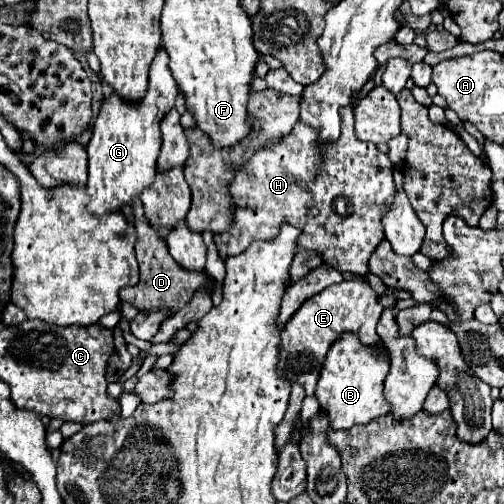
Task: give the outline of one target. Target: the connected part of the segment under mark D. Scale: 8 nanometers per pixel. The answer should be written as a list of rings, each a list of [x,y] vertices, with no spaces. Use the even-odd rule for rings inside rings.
[[[136,198],[136,202],[132,202],[132,212],[134,212],[134,226],[136,226],[136,232],[138,232],[136,258],[140,262],[140,282],[136,286],[130,286],[130,288],[120,290],[120,298],[122,300],[130,302],[138,310],[148,310],[148,308],[156,308],[156,306],[168,306],[168,308],[180,310],[180,308],[184,308],[190,302],[190,298],[198,292],[198,288],[204,288],[208,284],[208,290],[214,292],[216,284],[214,284],[212,278],[206,276],[206,272],[196,274],[196,272],[184,270],[168,254],[168,246],[166,246],[164,238],[160,238],[156,234],[156,230],[152,230],[150,222],[146,220],[140,198]],[[182,292],[188,292],[188,294],[182,294]]]

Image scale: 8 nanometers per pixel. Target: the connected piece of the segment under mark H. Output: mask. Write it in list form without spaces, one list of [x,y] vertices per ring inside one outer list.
[[[344,106],[344,126],[342,134],[336,142],[328,142],[328,146],[316,146],[316,130],[304,126],[304,122],[296,122],[292,134],[286,134],[284,140],[272,142],[272,146],[260,146],[248,164],[236,172],[234,182],[230,184],[230,196],[234,202],[234,222],[228,230],[214,234],[214,242],[222,260],[228,256],[236,256],[244,252],[254,240],[270,242],[280,232],[284,222],[292,222],[300,228],[300,238],[296,242],[296,254],[300,250],[316,250],[324,264],[340,270],[342,274],[368,274],[368,258],[376,250],[376,246],[384,240],[382,218],[386,210],[392,208],[392,198],[396,194],[392,182],[392,162],[372,142],[360,142],[354,134],[354,116],[352,106]]]

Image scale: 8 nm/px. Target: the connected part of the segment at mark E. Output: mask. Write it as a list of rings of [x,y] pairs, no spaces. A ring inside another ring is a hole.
[[[352,278],[340,284],[332,284],[320,294],[308,298],[300,310],[290,318],[282,332],[280,342],[280,360],[278,370],[290,382],[300,382],[306,390],[306,396],[312,396],[316,382],[330,346],[344,332],[354,332],[364,344],[376,344],[380,338],[376,334],[376,324],[382,314],[382,304],[378,302],[376,292],[368,286],[366,280]]]

